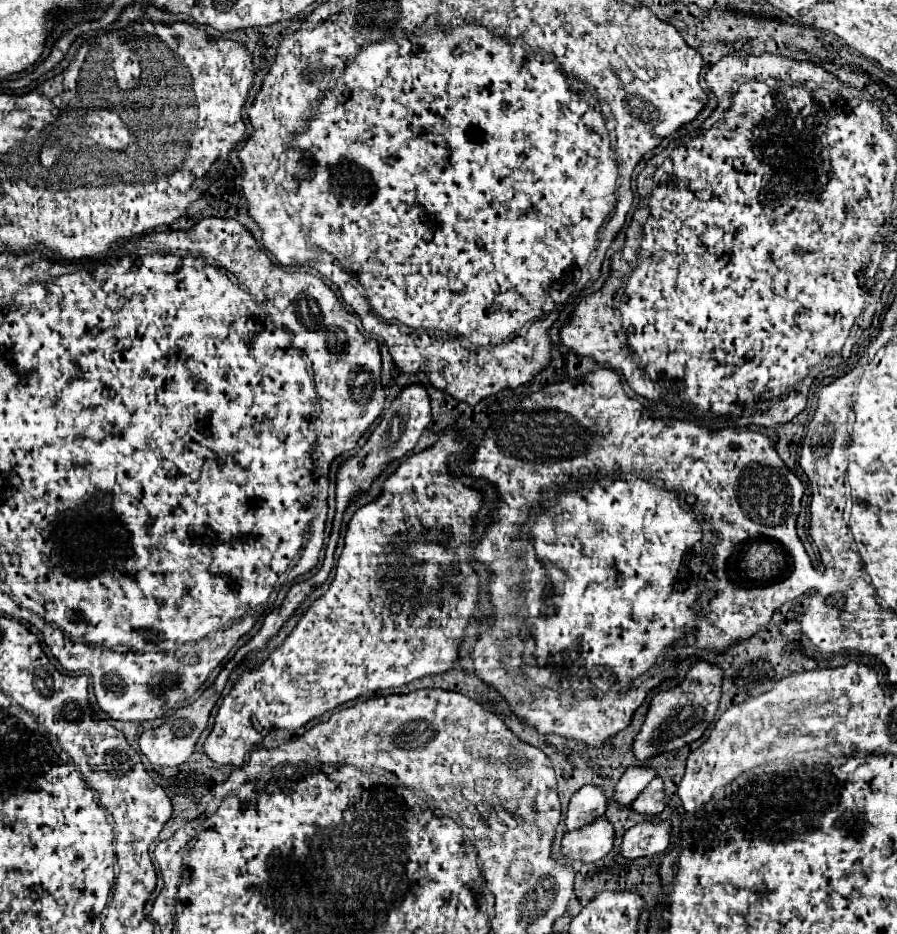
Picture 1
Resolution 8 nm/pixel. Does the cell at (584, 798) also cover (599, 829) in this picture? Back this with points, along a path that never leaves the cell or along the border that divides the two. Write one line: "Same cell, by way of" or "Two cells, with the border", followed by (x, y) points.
Two cells, with the border (566, 832), (574, 831), (575, 829), (584, 827), (586, 824), (592, 823), (595, 819), (597, 819), (597, 817), (602, 817), (603, 815), (606, 815)

